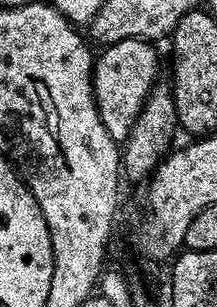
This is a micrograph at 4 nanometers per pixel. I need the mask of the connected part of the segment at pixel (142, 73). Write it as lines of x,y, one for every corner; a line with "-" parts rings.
125,38
116,44
106,45
103,52
94,57
93,67
91,69
91,81
93,82
93,94
95,95
95,105
99,111
101,122
105,130
109,130
111,137
116,142
126,141
130,136
137,118
141,114
143,104
151,95
151,89
156,87
159,76
159,56
155,53
156,45
142,38

